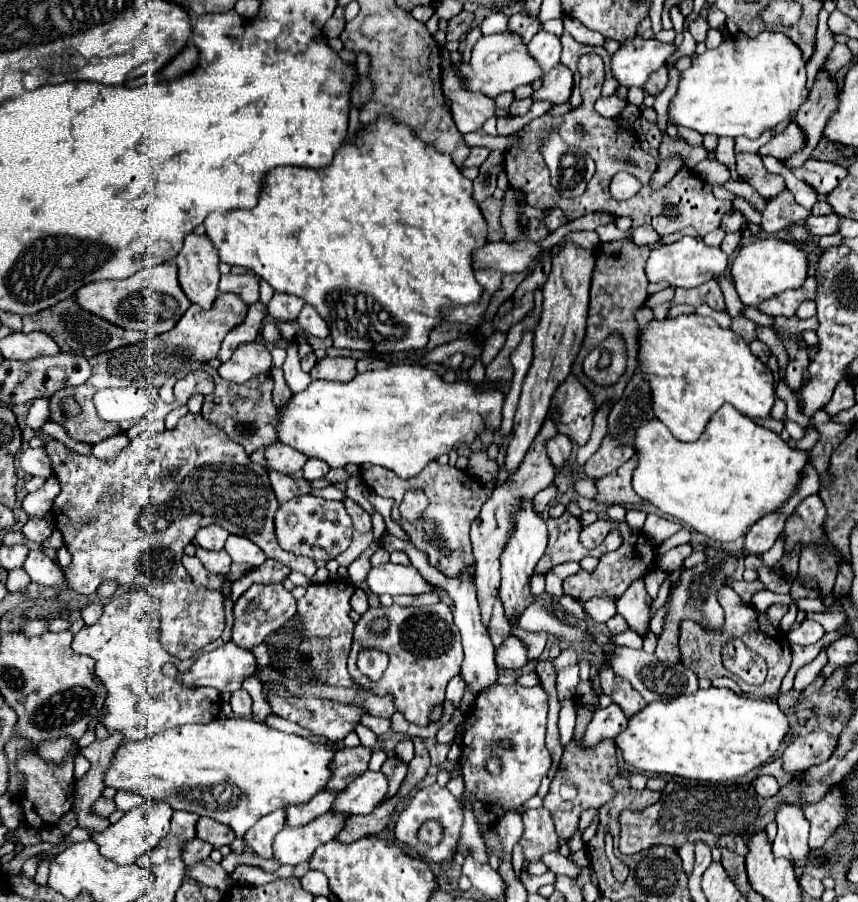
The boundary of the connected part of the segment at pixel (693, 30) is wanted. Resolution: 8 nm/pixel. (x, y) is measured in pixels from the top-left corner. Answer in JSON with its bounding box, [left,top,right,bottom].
[690,18,710,42]

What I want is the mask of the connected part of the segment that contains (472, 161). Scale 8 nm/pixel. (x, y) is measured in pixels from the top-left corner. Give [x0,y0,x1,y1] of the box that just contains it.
[464,148,488,166]

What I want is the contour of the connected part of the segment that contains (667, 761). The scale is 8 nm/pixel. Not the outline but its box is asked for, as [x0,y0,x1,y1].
[616,688,790,782]

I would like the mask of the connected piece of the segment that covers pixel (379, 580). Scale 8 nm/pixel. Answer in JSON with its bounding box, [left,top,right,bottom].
[368,564,438,594]

